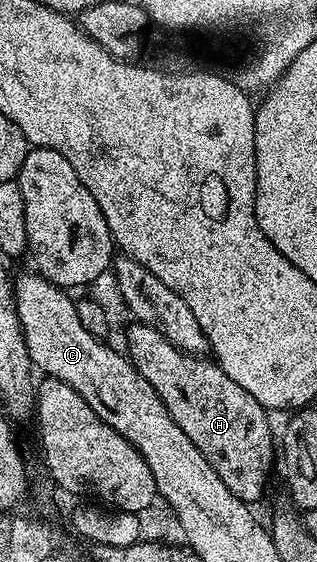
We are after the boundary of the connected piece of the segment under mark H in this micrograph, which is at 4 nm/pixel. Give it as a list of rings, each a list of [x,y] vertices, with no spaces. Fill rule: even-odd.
[[[132,324],[126,354],[137,372],[150,380],[162,404],[166,404],[166,412],[174,416],[174,424],[194,440],[194,448],[198,448],[198,452],[210,460],[210,468],[222,476],[222,484],[243,502],[256,504],[268,486],[272,457],[278,454],[277,443],[276,446],[272,443],[269,411],[258,404],[246,388],[234,384],[215,361],[199,354],[188,354],[170,344],[153,326]]]

